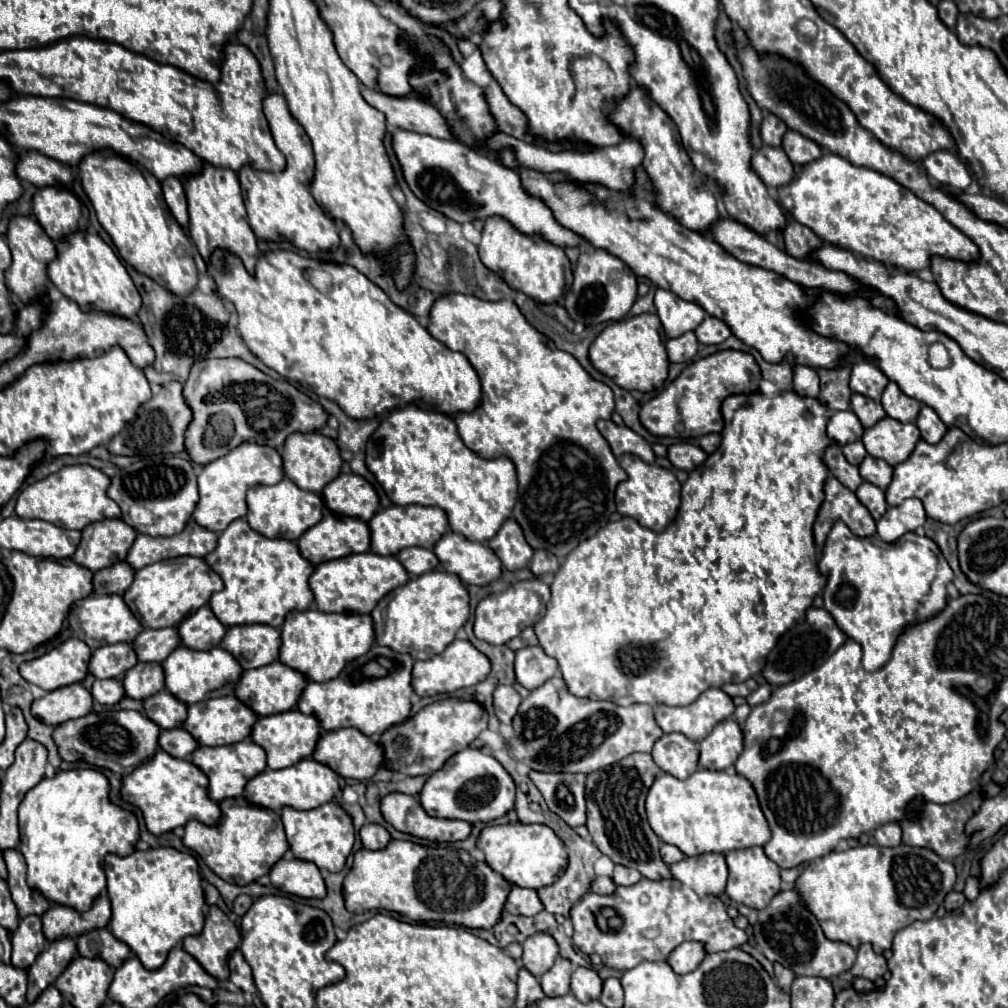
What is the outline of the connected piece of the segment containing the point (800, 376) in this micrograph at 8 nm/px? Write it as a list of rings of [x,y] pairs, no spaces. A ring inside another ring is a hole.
[[[792,363],[792,371],[794,371],[794,391],[800,393],[800,395],[818,397],[820,387],[818,387],[816,371],[812,367],[796,365],[796,363]]]

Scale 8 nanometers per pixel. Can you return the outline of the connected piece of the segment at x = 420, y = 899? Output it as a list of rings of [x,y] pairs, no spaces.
[[[390,841],[382,851],[358,851],[350,873],[344,879],[346,909],[352,913],[380,909],[400,913],[412,921],[440,921],[468,929],[492,929],[502,919],[508,899],[508,889],[504,887],[514,885],[486,865],[486,861],[476,861],[468,851],[456,847],[426,847],[412,841]]]

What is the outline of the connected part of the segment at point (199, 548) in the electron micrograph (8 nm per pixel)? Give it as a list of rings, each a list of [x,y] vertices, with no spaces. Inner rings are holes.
[[[194,519],[188,521],[186,529],[172,537],[150,537],[138,535],[132,549],[128,551],[126,561],[132,569],[142,569],[144,565],[152,565],[156,561],[164,561],[168,557],[206,557],[216,547],[216,533],[200,527]]]

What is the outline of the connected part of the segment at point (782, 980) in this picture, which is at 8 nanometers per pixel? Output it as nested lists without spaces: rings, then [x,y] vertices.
[[[774,963],[774,975],[778,979],[778,985],[784,989],[784,991],[790,991],[790,985],[792,985],[792,979],[794,979],[794,973],[786,967],[782,967],[780,963]]]

